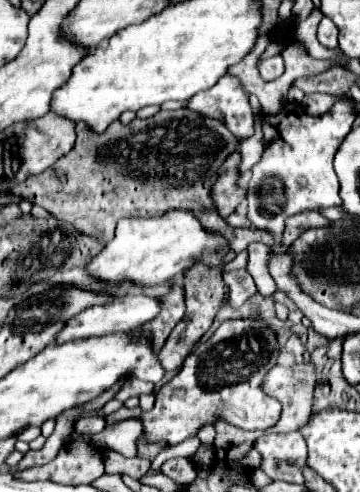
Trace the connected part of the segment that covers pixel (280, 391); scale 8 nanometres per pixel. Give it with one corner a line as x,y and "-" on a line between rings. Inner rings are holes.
295,364
293,368
275,366
267,374
263,390
283,404
283,412
279,422
267,432
293,432
305,426
311,416
315,386
317,374
313,364

